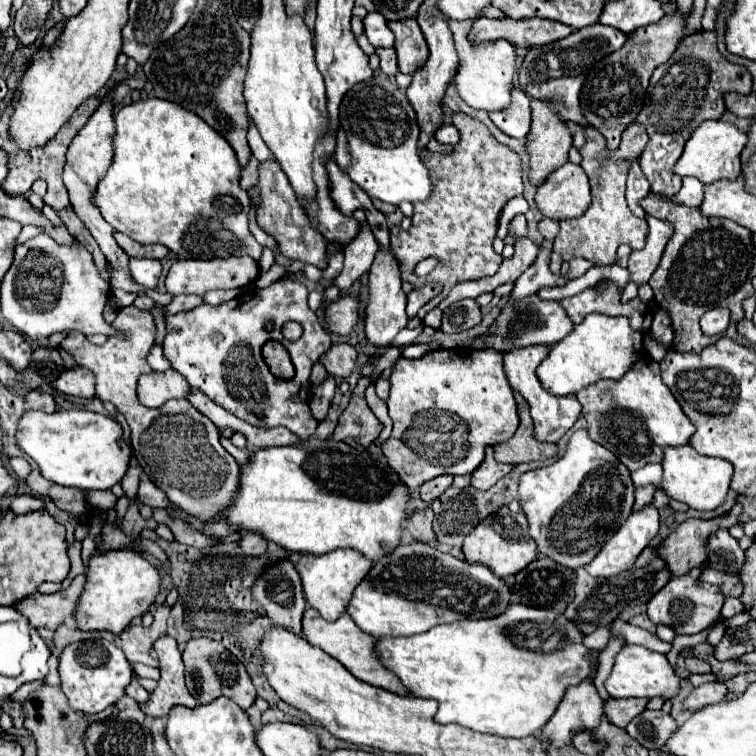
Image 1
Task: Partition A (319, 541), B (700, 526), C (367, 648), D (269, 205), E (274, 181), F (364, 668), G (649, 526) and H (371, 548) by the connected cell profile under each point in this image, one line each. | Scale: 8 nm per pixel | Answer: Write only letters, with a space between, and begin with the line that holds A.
A H
B
C F
D E
G

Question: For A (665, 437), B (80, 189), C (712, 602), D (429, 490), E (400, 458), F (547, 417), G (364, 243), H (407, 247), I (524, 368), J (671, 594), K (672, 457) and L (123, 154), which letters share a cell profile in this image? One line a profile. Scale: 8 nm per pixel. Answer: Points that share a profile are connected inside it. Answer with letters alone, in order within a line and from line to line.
A
B
C J
D
E
F I
G
H
K
L

